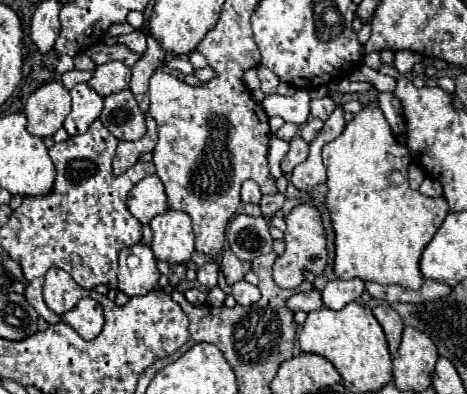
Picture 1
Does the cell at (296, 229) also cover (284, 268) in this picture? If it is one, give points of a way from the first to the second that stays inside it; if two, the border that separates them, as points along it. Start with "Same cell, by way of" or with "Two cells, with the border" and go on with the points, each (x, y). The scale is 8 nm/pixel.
Same cell, by way of (303, 246), (298, 263), (284, 269)

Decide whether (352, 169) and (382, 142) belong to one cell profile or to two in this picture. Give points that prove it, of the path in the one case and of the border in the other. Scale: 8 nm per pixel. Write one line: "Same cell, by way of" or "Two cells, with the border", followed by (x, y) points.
Same cell, by way of (366, 154)

